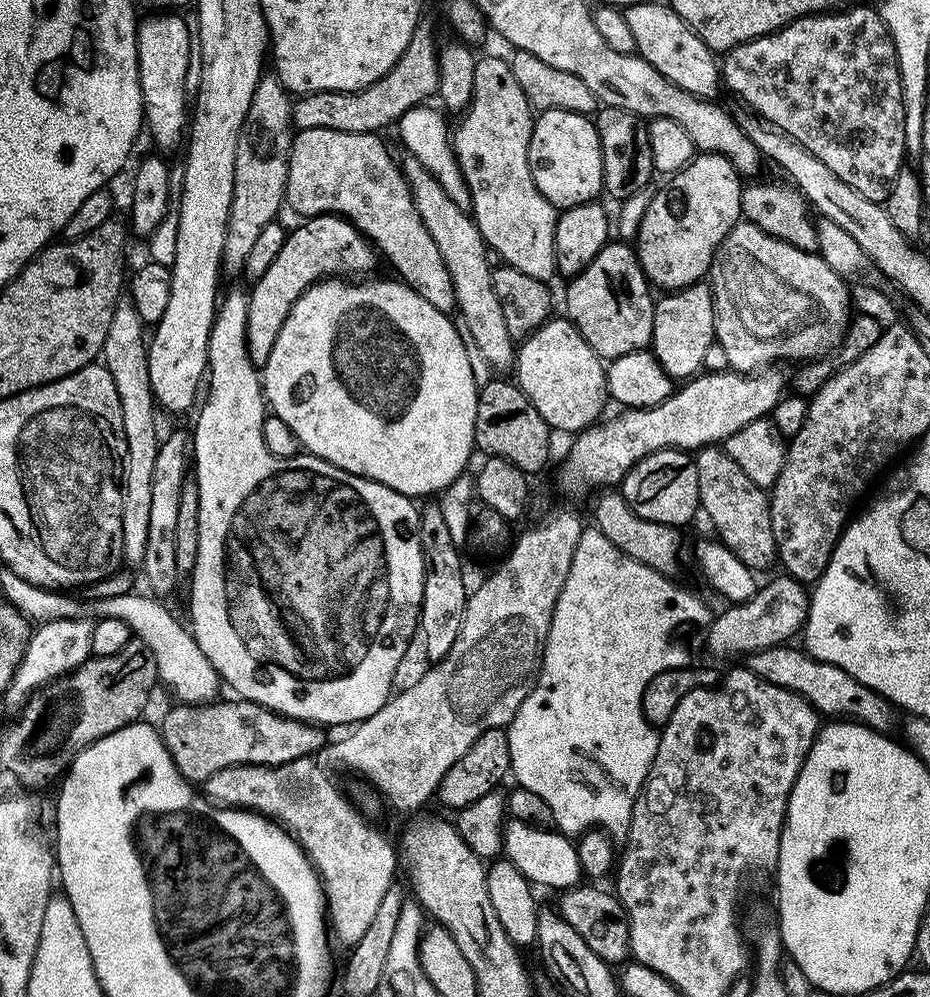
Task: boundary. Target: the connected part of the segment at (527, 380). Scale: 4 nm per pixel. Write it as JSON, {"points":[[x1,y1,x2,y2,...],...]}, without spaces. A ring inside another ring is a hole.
{"points":[[549,318,541,328,535,328,525,340,519,341,514,380,526,398,534,402,534,410,542,414,549,428,557,433,579,434,605,415,604,403,610,400,608,370,605,360,590,350,590,342,578,334,571,320,556,319]]}

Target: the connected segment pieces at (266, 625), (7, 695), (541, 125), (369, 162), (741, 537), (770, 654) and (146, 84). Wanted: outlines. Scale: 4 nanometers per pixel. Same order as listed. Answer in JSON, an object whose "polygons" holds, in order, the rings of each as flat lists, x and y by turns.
{"polygons":[[[232,288,228,293,225,291,219,297,216,305,216,317,212,323,210,330,210,338,208,339,208,370,206,373,206,388,208,392,203,397,202,403,199,405,200,413,196,416,196,429,190,432,190,456,194,461,194,477,198,486,198,550,197,562,194,566,190,581,192,581,192,597,188,600,188,608,192,611,192,624,190,622,190,631,195,638,198,646,201,647,202,654,206,654,206,658,210,662,213,670,220,675,221,681,225,685,228,684,233,688,235,695,241,700,249,700,255,704,260,704,264,708,268,708,271,712,277,712,283,716,289,716,295,720,303,720,305,724,315,724,317,726,329,726,328,724,348,724,347,726,355,726,361,720,370,718,370,714,377,712,383,704,390,699,390,693,393,691,392,679,396,676,396,671,400,668,400,663,404,660,404,655,408,652,408,643,412,640,412,635,416,636,418,625,420,623,420,603,423,596,423,556,419,544,419,522,420,513,417,505,412,504,413,501,407,496,403,496,400,492,390,490,386,486,382,486,373,480,367,480,361,476,350,474,346,470,342,470,338,466,334,466,330,462,326,462,322,458,311,454,301,454,291,456,290,458,278,458,274,454,270,454,270,450,266,450,266,442,262,442,262,426,264,425,264,417,266,415,266,401,264,398,264,385,262,383,261,373,258,366,248,357,248,343,246,342,246,312,248,310,248,292,245,289]],[[62,620,39,625,29,635,28,645,20,660,20,665,16,668,12,685,4,691,2,700,5,700,12,710,19,709,37,688,51,684,61,676,68,675,79,664,86,663,92,656,90,646,92,626,93,621,91,620]],[[550,110,539,113,532,125,528,161,530,162,530,174,534,178,534,186,538,186,541,194,557,210,573,208,579,204,593,203,599,197,596,195,601,195,604,192,600,139,596,133,595,123,585,113,567,112,566,110]],[[299,129,293,135,292,149,288,155,288,177,286,178,287,207,293,208,300,218,310,216,341,216,348,220,362,233,381,257,392,263,395,275,410,285,434,310,452,314,456,312,456,294,454,282,450,280,450,270,446,270,446,262,442,262,442,254,438,250,438,242,430,238,430,230,426,230,426,222,422,218,414,202,412,191,404,177,404,169,392,157,390,149,384,145,383,135,374,132,350,134,338,130,306,130]],[[709,446,699,449,694,456,698,470,698,494,700,495,700,508,708,515,715,535,721,544,725,544,737,558,752,569,753,572,763,573,763,568,777,563,776,543,774,530,770,526,770,499,769,493,759,488,724,452,723,447]],[[777,646,747,653,746,666,758,678,762,678,774,686,782,686,801,696,807,704,811,704,820,713,821,717,843,718,848,722,867,724,876,732,885,734,893,731,891,728,894,708,886,697,862,686,862,682,858,682,850,674,846,674,846,670,816,660,799,647,797,647,798,649,788,647,792,646]],[[154,12,141,19,136,31,136,49,139,62,139,88,142,90,146,132,149,132,159,151,174,149,183,143,188,128,188,93,185,90,186,69,190,46,193,41,188,34,187,19,176,12]]]}

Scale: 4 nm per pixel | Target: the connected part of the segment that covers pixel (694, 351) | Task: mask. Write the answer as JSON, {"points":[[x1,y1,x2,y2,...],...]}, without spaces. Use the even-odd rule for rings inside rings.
{"points":[[707,283,677,288,655,301,654,330,650,350,656,355,661,370,680,382,692,378,703,369,703,358,716,339,714,330,714,298],[684,376,684,377,683,377],[681,379,681,380,680,380]]}

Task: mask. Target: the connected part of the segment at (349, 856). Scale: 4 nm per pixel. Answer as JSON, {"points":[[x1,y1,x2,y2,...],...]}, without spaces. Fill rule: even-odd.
{"points":[[303,756,273,768,261,764,226,766,226,770,218,770,218,774,210,774,210,778,202,781,202,792,213,804,258,812,276,821,295,836,324,886,326,916,330,921,331,935,335,939,337,936,345,946,351,946,370,927,370,921,382,902,382,894,386,894,386,890,394,883,395,876,392,875,396,872,396,864,398,868,398,852,393,841,391,844,374,825,364,821,367,820,365,813,345,793,344,796,340,793,339,786,328,777,327,770,318,761,311,756]]}

